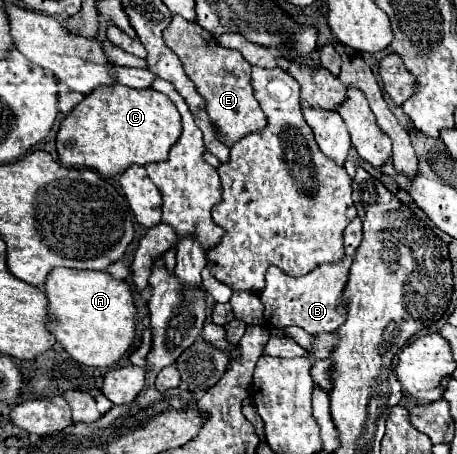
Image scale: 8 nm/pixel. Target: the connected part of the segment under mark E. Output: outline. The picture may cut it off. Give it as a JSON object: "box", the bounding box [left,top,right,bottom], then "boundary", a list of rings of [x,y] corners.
{"box":[164,16,266,146],"boundary":[[[174,16],[164,30],[164,42],[180,58],[184,72],[196,84],[206,100],[210,120],[218,126],[224,144],[234,146],[246,134],[264,128],[266,116],[260,110],[250,84],[250,64],[238,50],[222,48],[212,34],[202,30],[196,22],[188,22],[182,16]]]}

